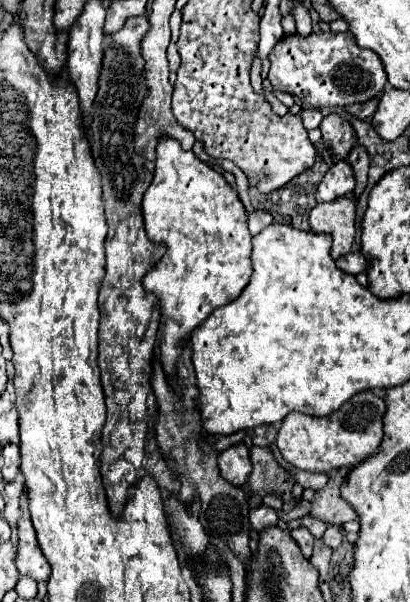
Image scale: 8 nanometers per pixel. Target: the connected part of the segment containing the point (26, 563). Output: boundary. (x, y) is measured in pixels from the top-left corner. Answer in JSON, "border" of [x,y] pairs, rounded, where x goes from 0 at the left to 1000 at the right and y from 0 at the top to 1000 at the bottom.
{"border":[[[54,832],[54,862],[44,865],[44,922],[39,939],[49,955],[78,958],[83,965],[117,965],[122,962],[122,939],[98,915],[98,905],[88,899],[88,885],[73,865],[68,839]]]}

